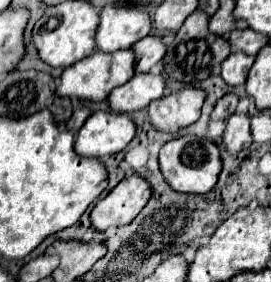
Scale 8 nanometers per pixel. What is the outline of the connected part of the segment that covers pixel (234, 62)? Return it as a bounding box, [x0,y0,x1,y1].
[222,50,254,86]

